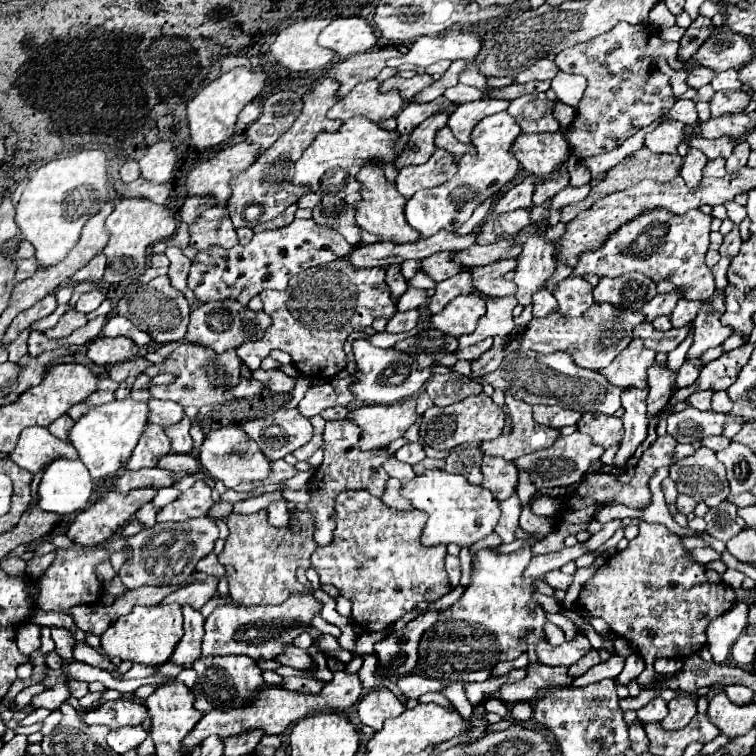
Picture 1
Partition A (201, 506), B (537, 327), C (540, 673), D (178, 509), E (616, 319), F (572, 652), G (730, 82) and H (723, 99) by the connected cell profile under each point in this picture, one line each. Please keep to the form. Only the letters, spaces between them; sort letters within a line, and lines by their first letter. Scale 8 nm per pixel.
A D
B E
C
F
G
H

